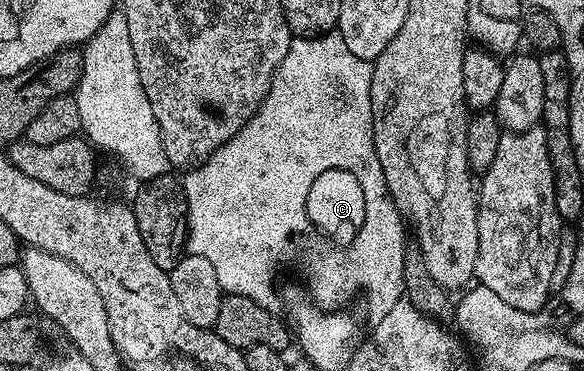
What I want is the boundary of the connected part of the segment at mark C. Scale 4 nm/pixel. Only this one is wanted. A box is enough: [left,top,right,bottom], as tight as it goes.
[305,166,369,254]

